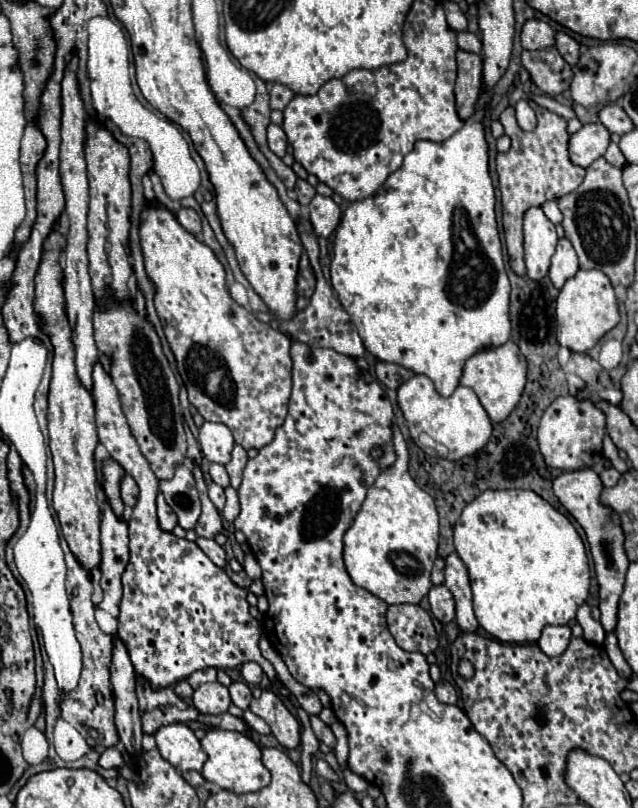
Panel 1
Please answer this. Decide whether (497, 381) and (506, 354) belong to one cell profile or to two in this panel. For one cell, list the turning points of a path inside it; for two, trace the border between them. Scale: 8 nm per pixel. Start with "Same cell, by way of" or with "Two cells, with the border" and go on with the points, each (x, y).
Same cell, by way of (506, 368)

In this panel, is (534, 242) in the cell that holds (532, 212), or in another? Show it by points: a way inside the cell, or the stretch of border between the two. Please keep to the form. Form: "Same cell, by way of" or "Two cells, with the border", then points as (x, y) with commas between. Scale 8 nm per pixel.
Same cell, by way of (538, 229)

